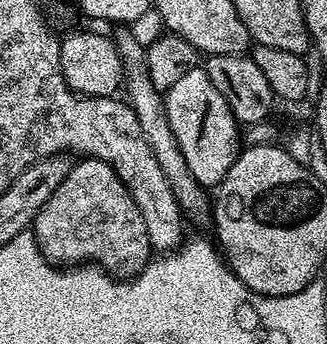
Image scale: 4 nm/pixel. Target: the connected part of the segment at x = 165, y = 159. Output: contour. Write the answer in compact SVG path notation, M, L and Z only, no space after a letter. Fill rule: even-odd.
M118 28L113 31L112 37L114 46L118 49L118 54L122 58L122 72L124 75L124 95L125 101L136 112L136 120L140 120L140 128L144 128L145 139L152 147L152 152L159 162L160 168L164 172L170 186L172 186L173 194L177 198L178 205L184 210L198 210L207 207L208 198L205 198L205 187L192 176L185 163L184 154L180 150L179 144L176 143L175 133L172 132L172 126L168 124L168 116L166 115L166 104L163 95L154 86L149 76L149 68L146 66L147 47L142 46L136 40L130 28Z

